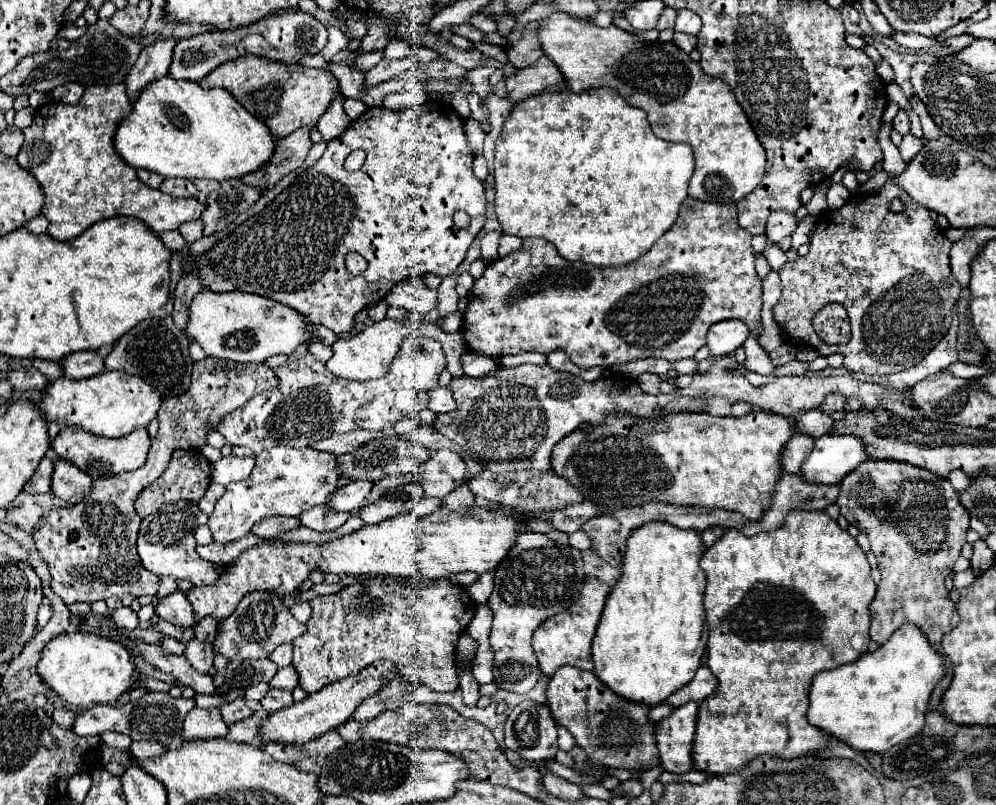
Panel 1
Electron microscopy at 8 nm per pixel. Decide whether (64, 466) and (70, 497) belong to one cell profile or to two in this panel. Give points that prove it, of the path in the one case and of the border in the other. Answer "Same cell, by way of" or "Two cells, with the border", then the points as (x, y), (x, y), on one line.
Same cell, by way of (56, 479)

